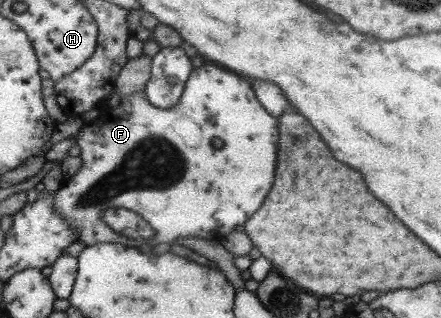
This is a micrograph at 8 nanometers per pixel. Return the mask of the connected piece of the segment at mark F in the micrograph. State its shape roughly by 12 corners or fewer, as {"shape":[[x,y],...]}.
{"shape":[[246,77],[124,95],[76,134],[53,207],[77,247],[224,238],[274,184],[278,119]]}

